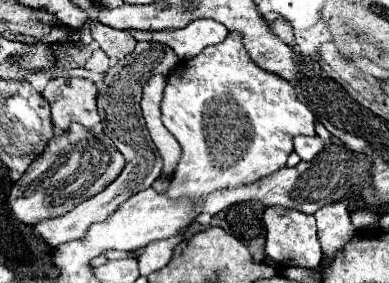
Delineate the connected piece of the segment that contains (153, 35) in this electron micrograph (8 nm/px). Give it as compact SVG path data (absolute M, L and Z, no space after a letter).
M193 21L183 29L173 31L133 31L133 37L137 41L157 41L167 43L171 49L175 49L177 57L181 61L191 59L199 55L205 47L217 45L227 37L225 25L217 21Z

